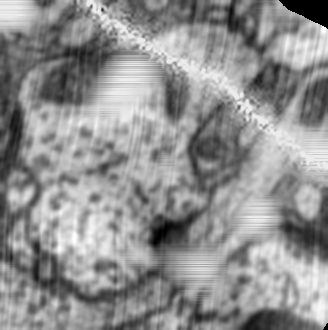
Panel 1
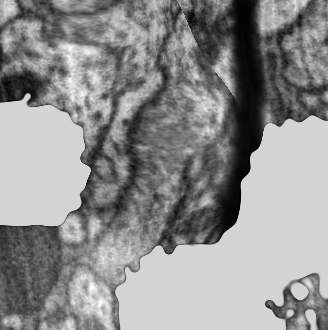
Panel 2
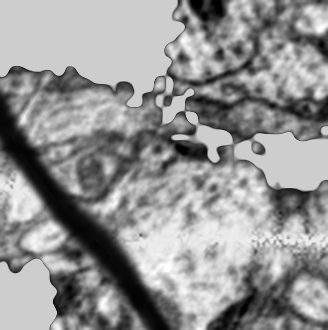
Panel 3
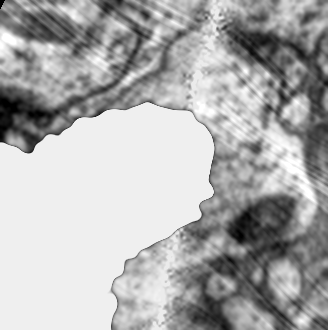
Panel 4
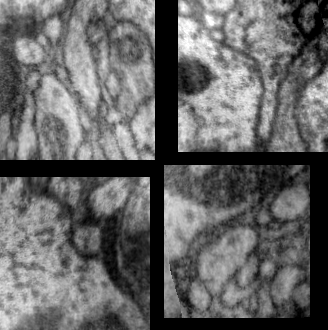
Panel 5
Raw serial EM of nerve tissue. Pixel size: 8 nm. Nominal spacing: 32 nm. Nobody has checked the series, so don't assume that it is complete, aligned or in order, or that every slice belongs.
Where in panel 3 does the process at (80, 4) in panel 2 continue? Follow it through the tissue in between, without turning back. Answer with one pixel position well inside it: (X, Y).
(314, 20)

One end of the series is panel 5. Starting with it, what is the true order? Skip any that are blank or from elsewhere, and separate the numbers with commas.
5, 1, 3, 4, 2

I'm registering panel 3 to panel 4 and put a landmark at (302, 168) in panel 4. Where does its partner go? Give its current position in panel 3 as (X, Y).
(216, 313)

